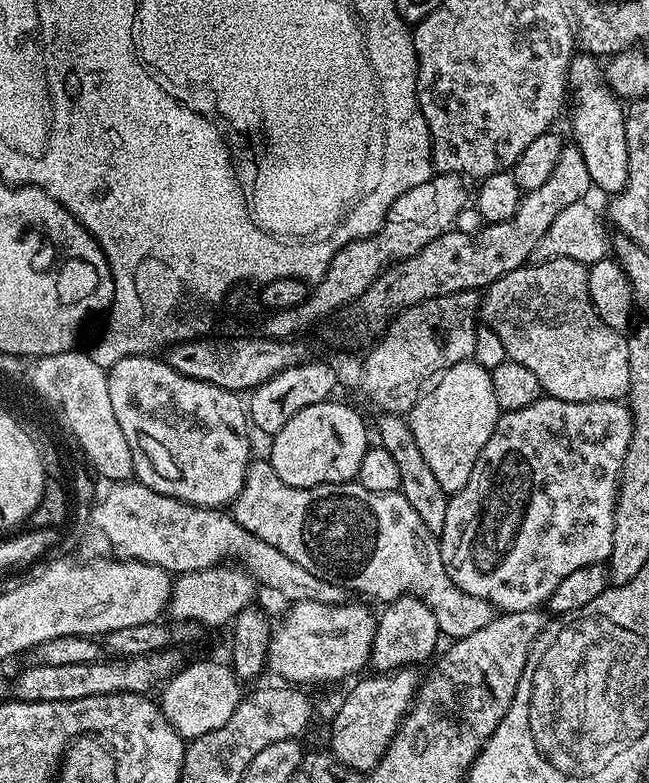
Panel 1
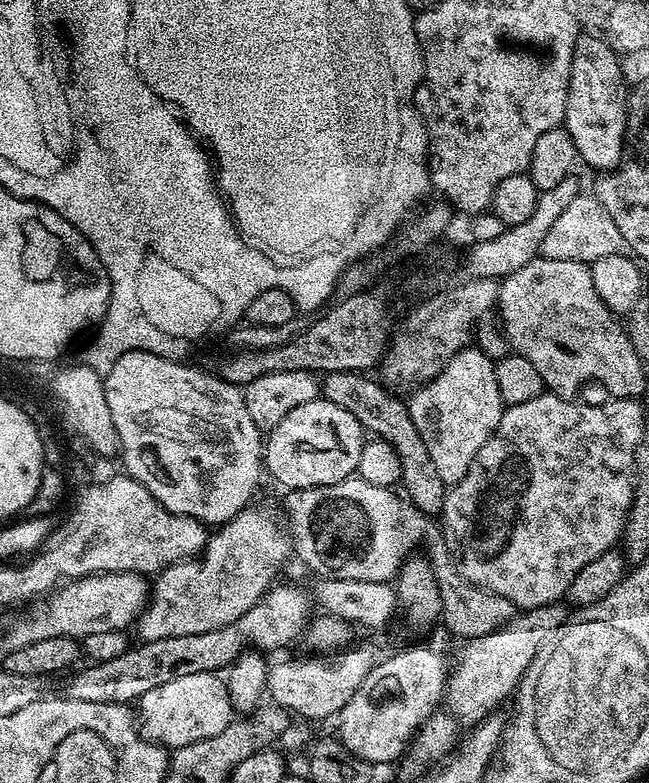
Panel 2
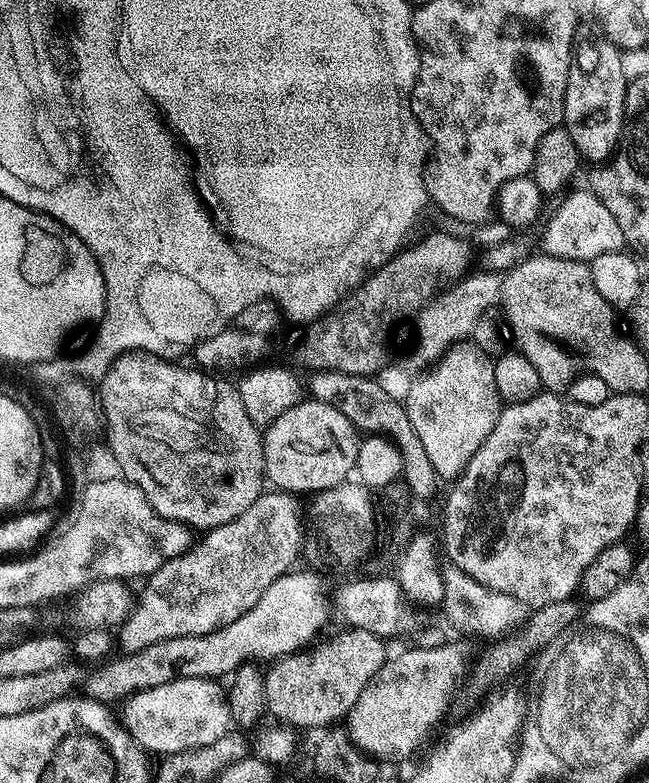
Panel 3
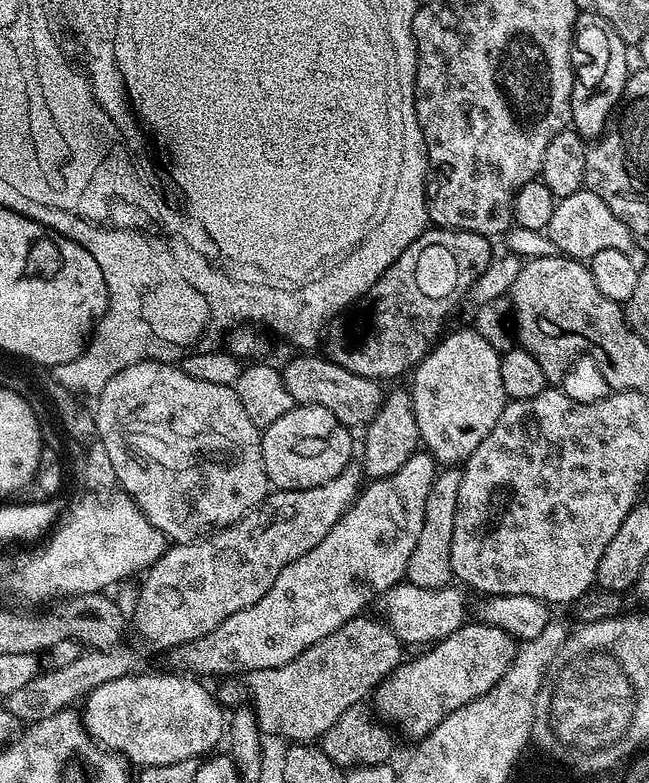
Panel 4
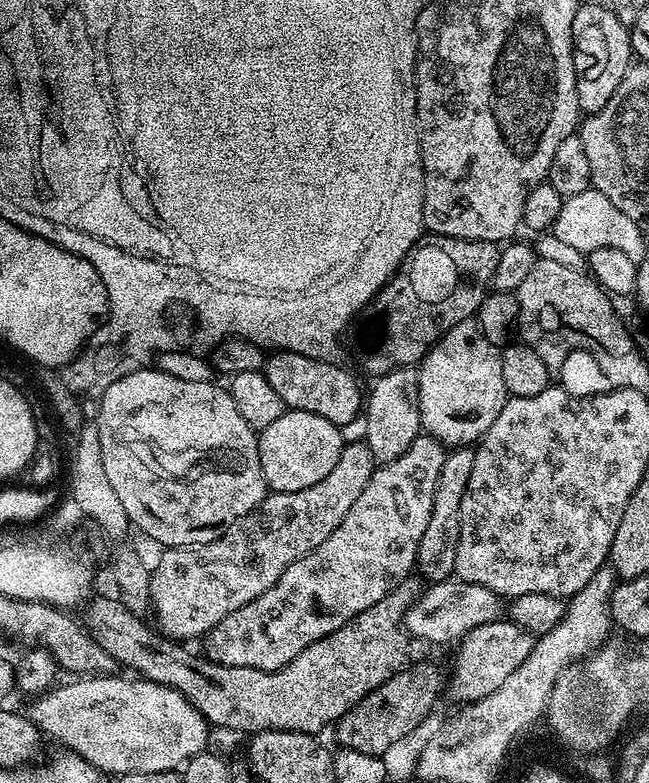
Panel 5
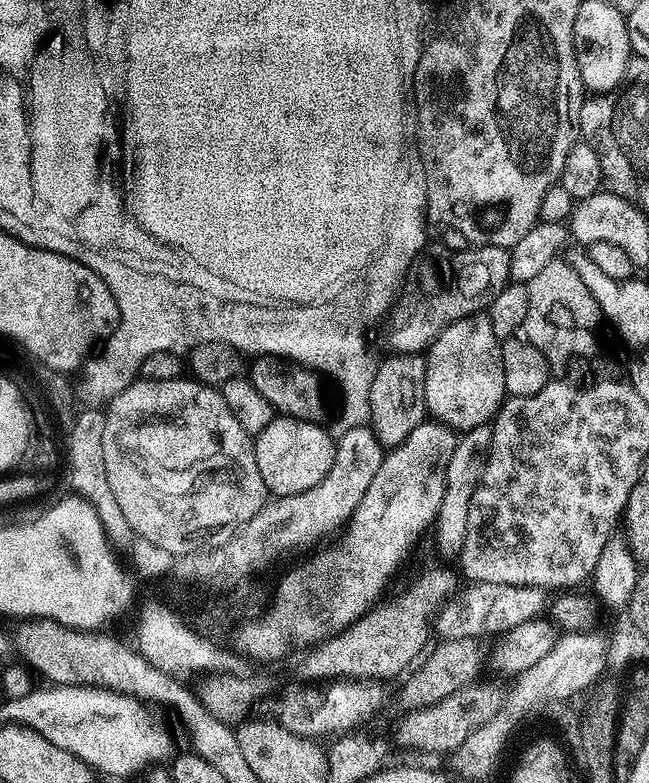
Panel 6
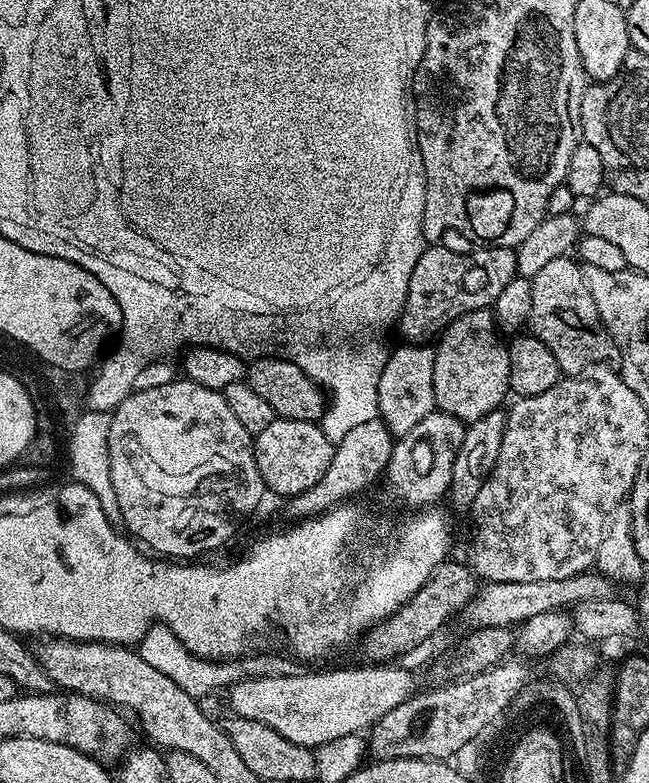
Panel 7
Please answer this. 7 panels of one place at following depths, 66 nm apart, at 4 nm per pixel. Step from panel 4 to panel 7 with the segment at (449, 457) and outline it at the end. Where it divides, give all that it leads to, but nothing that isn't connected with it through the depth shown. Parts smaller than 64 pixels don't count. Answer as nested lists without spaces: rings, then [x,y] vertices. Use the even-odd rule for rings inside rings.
[[[492,308],[470,310],[470,314],[462,314],[462,318],[440,333],[440,345],[434,348],[436,357],[432,378],[432,399],[439,411],[470,425],[501,407],[504,395],[510,392],[510,364],[505,341],[499,338]]]

